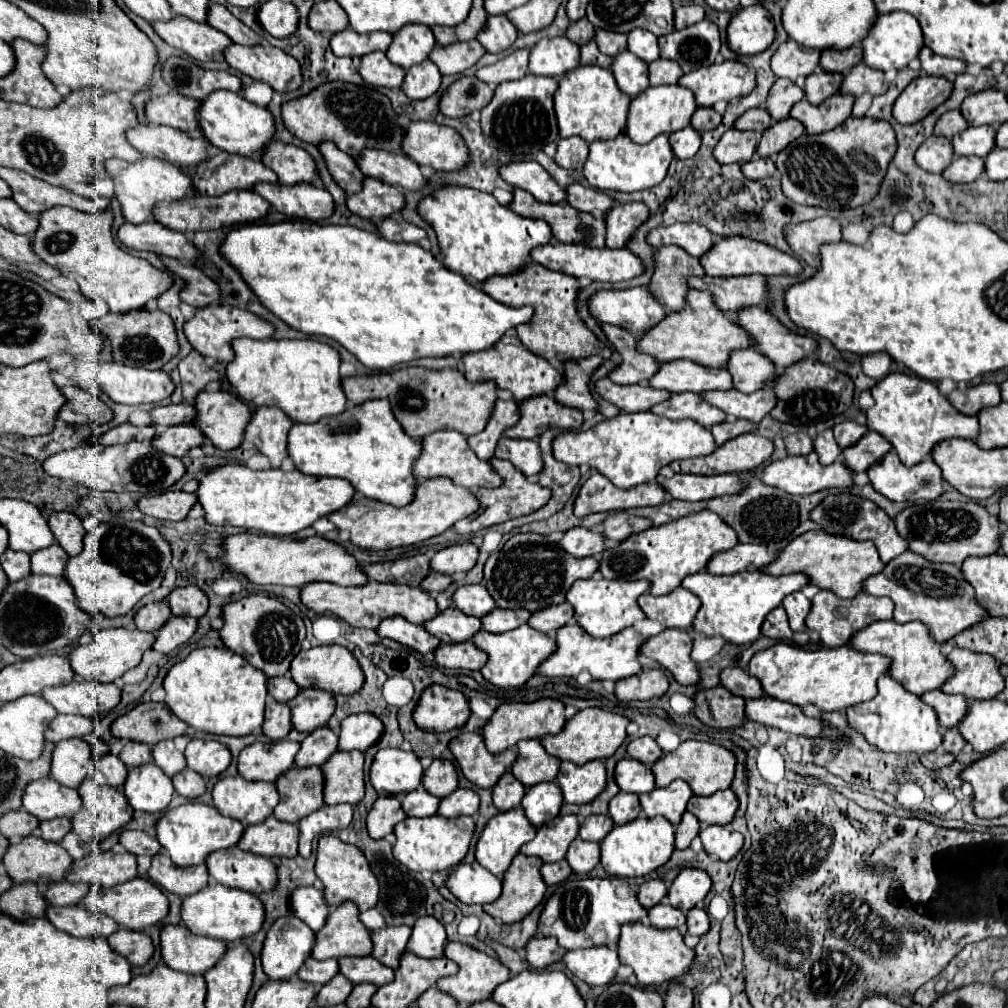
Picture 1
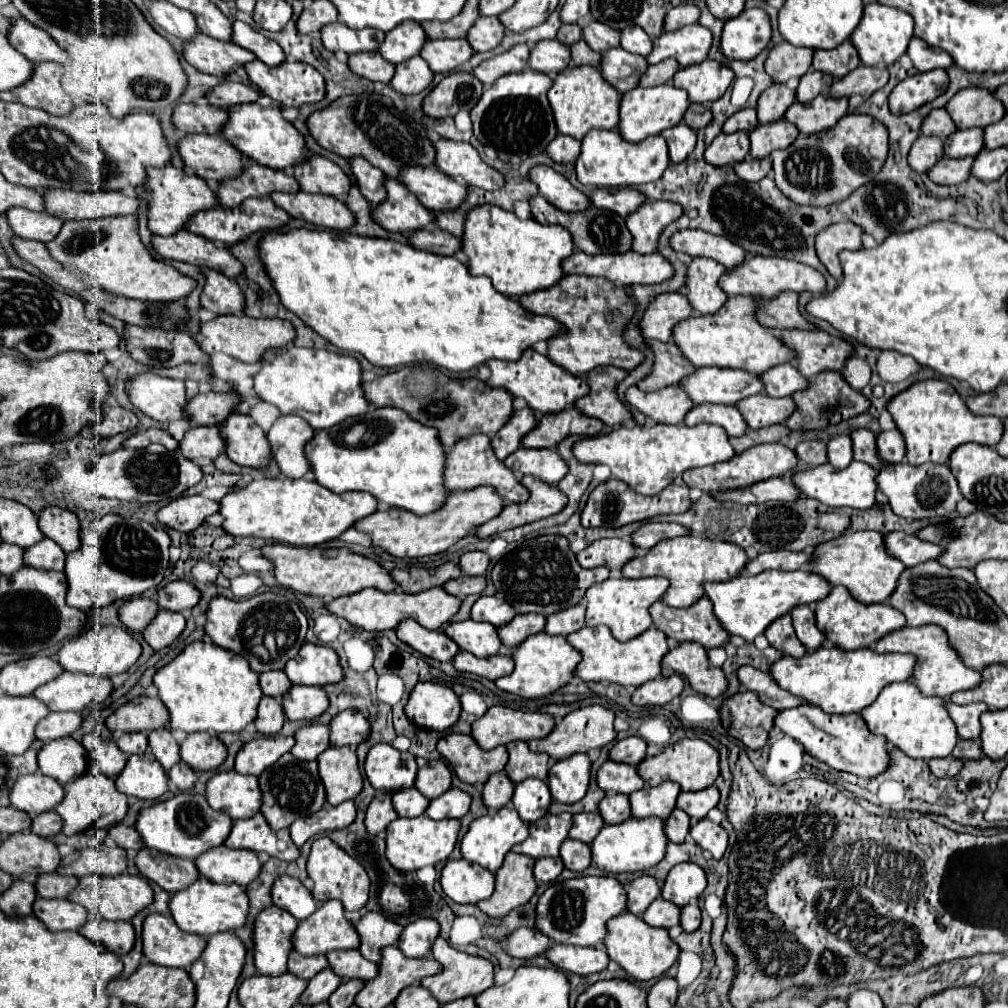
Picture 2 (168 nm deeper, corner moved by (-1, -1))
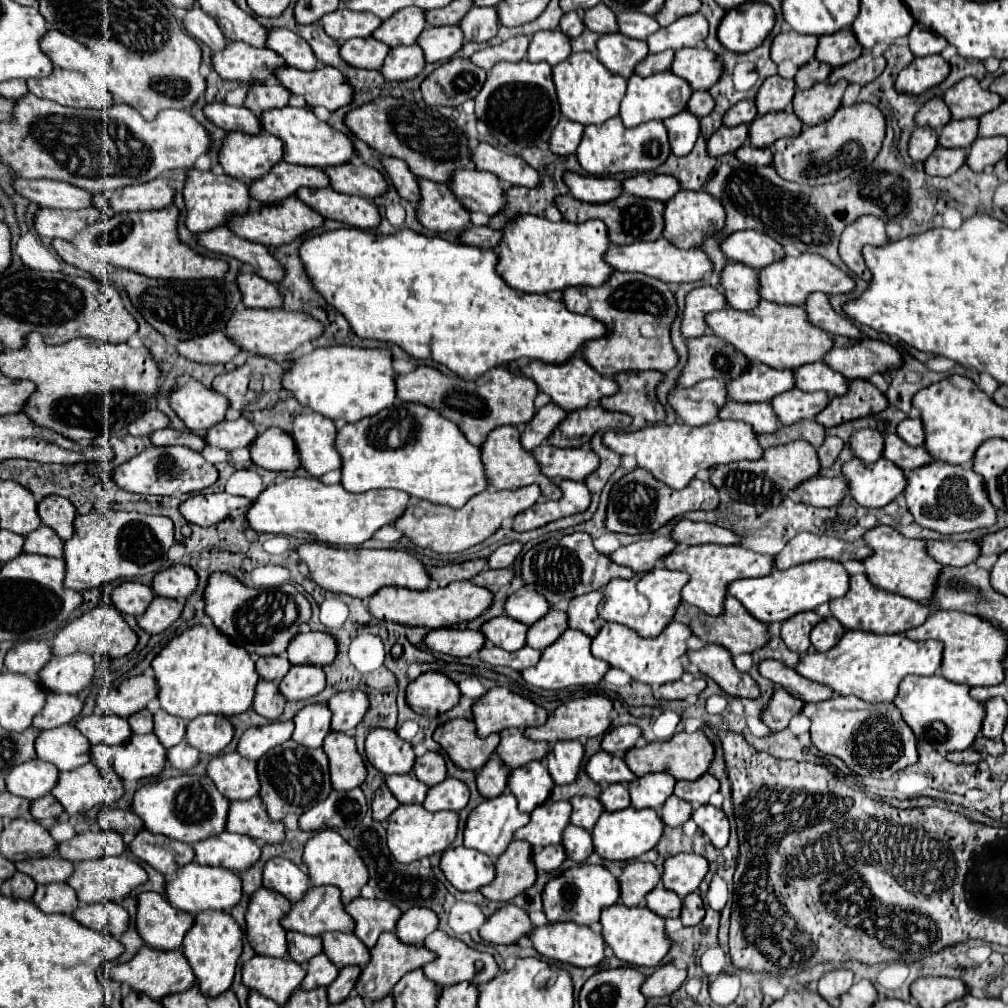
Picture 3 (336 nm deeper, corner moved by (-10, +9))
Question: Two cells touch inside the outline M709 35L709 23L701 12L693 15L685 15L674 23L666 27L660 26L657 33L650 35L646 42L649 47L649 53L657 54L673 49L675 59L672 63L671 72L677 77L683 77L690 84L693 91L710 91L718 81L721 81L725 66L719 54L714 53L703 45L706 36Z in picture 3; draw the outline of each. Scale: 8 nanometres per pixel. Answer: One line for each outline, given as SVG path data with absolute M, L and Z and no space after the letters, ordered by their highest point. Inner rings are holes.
M701 12L685 15L666 27L660 26L657 33L650 35L646 42L649 53L657 54L673 49L693 48L704 44L709 35L709 23Z
M705 45L675 52L671 72L683 77L693 91L710 91L721 81L725 66L719 54Z

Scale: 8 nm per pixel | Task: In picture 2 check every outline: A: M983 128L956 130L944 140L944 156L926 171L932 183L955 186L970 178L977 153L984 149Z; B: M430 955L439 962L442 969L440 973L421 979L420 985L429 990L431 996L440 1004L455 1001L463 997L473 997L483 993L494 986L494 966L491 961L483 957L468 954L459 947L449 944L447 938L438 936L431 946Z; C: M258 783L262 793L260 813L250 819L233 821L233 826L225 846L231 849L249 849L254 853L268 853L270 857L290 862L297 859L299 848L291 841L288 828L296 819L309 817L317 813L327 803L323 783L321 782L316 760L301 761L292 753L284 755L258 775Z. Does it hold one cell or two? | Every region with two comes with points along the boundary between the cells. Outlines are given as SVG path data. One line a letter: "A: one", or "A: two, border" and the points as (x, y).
A: two, border (944, 156), (959, 157), (974, 157)
B: one
C: two, border (260, 812), (267, 824), (274, 830), (287, 828)

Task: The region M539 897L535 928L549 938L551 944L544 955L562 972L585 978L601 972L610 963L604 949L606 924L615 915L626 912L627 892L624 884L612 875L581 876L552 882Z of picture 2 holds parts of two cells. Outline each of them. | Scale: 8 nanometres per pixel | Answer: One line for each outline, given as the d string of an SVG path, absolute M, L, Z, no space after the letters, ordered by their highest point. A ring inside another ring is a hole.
M612 875L556 881L546 890L536 906L535 928L547 936L551 943L602 948L609 919L626 912L627 892L624 884Z
M551 943L544 953L555 968L562 972L585 978L601 972L610 963L604 947L570 946L564 943Z

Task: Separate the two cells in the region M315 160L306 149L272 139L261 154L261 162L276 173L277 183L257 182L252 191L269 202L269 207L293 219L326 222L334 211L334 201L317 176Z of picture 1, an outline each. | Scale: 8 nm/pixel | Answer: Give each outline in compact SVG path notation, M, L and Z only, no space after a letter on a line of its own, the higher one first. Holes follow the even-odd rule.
M272 139L261 154L261 162L276 173L280 185L318 183L315 160L306 149Z
M257 182L251 190L269 202L270 208L289 218L326 222L334 211L332 195L320 183L280 185Z

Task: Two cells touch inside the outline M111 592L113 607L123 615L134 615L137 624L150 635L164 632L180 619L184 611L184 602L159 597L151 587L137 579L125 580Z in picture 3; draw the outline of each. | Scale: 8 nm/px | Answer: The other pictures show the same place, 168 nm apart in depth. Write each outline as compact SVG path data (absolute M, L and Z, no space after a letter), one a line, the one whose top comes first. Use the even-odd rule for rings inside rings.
M137 579L125 580L111 592L110 599L112 599L113 607L121 611L123 615L134 615L136 618L141 617L154 597L157 597L151 587L140 583Z
M157 596L146 608L146 612L137 618L137 624L150 635L160 634L178 621L183 611L184 602L179 599Z

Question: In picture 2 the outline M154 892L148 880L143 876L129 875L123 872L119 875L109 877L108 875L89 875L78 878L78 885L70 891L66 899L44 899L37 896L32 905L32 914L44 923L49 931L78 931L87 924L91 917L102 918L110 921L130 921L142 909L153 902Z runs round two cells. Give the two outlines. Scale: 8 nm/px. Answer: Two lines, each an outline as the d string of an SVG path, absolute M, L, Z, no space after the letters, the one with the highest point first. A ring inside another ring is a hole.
M123 872L109 877L108 875L89 875L78 878L78 885L70 891L68 898L73 903L85 907L91 917L110 921L130 921L142 909L153 902L154 892L148 880L143 876L129 875Z
M37 896L32 914L44 923L49 931L78 931L87 924L90 914L85 907L66 899L44 899Z

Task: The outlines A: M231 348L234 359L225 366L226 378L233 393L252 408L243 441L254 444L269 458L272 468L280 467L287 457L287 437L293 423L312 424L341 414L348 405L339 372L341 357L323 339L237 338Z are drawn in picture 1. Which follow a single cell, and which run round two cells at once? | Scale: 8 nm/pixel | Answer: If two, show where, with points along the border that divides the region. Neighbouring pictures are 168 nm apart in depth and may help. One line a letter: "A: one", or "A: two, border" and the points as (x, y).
A: two, border (252, 408), (256, 405), (274, 405), (293, 422)

